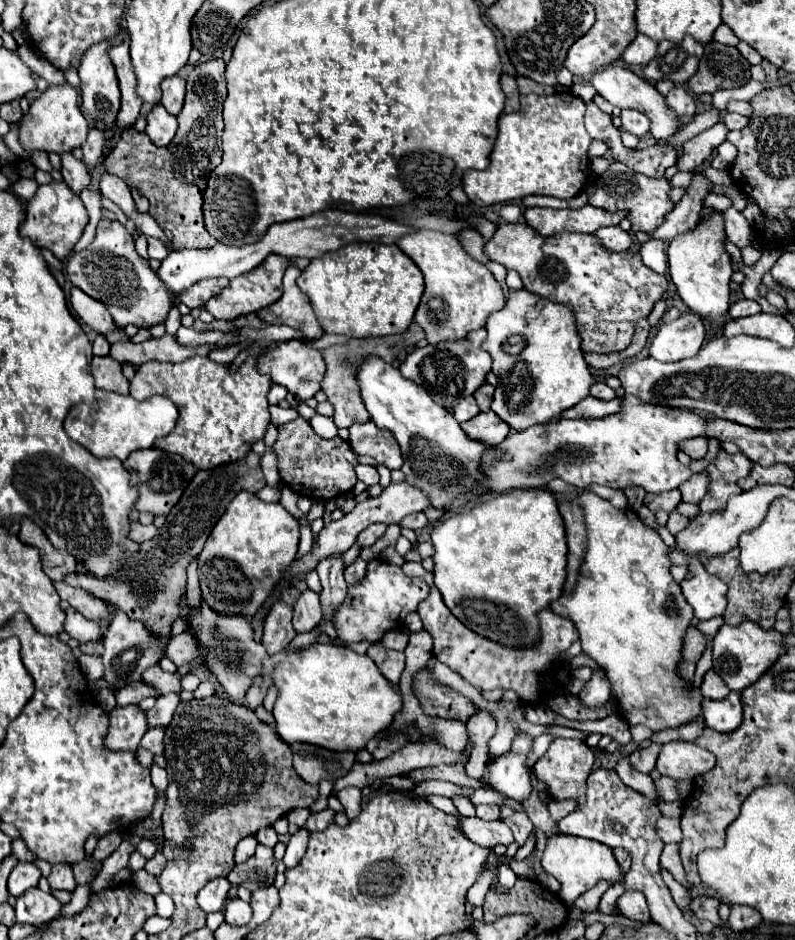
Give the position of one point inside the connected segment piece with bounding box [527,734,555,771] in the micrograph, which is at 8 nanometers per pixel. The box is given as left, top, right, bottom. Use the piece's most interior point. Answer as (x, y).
(541, 744)

